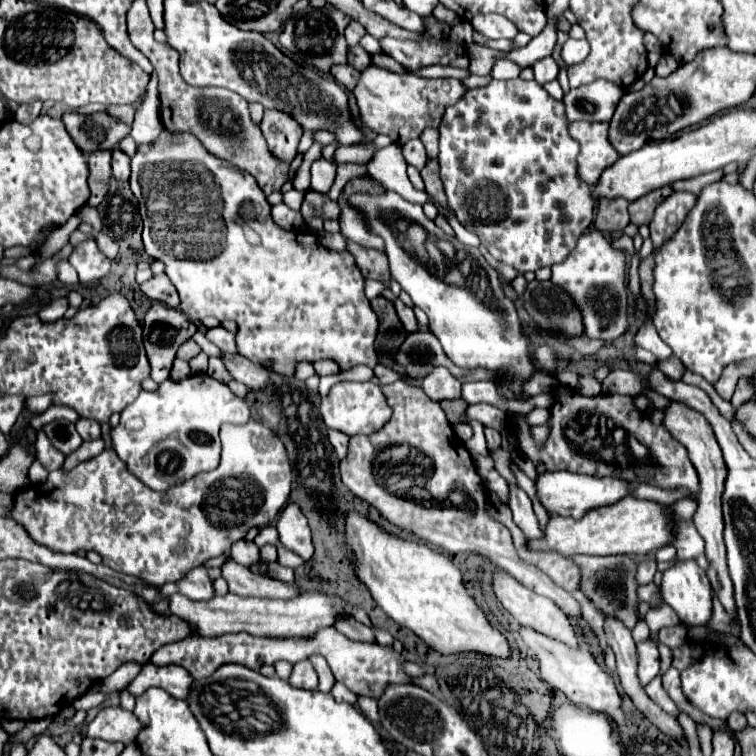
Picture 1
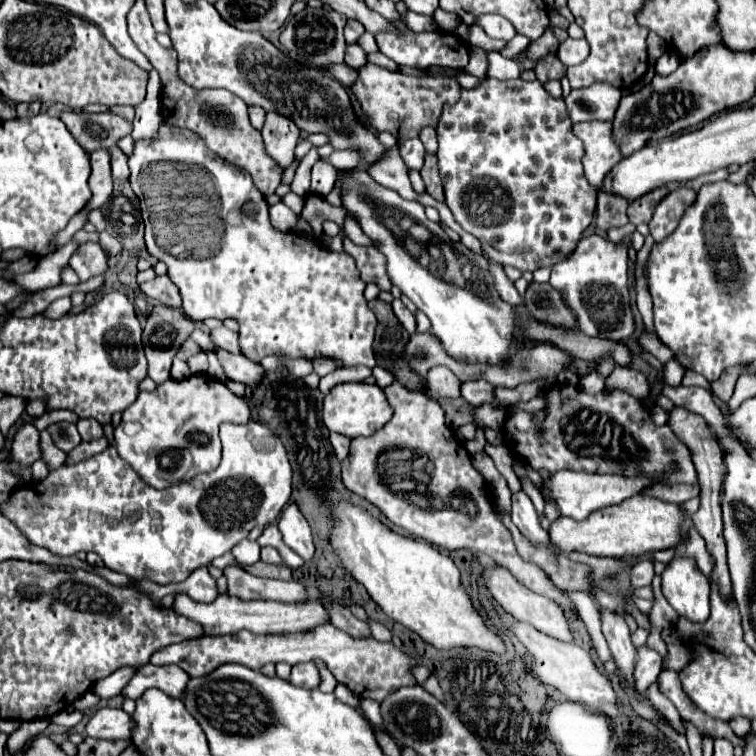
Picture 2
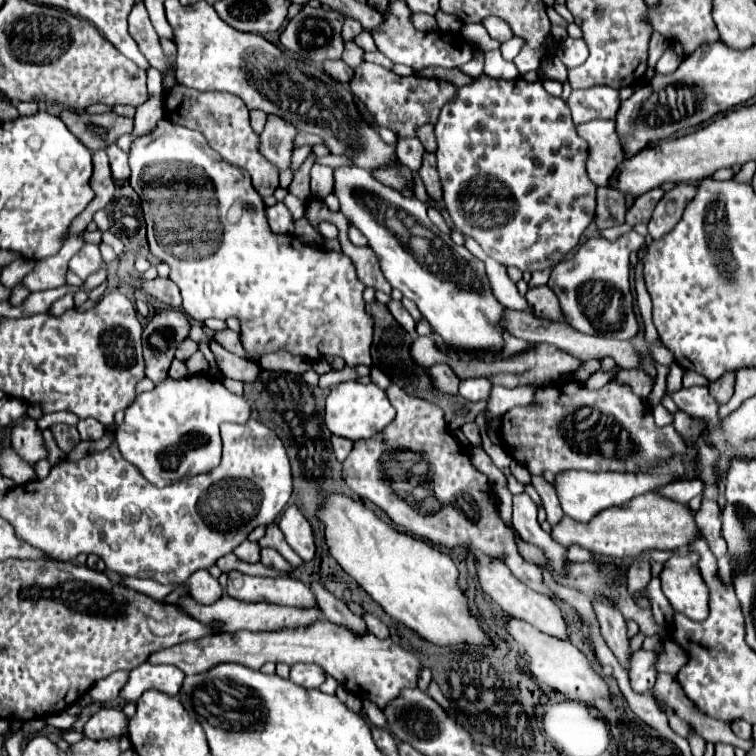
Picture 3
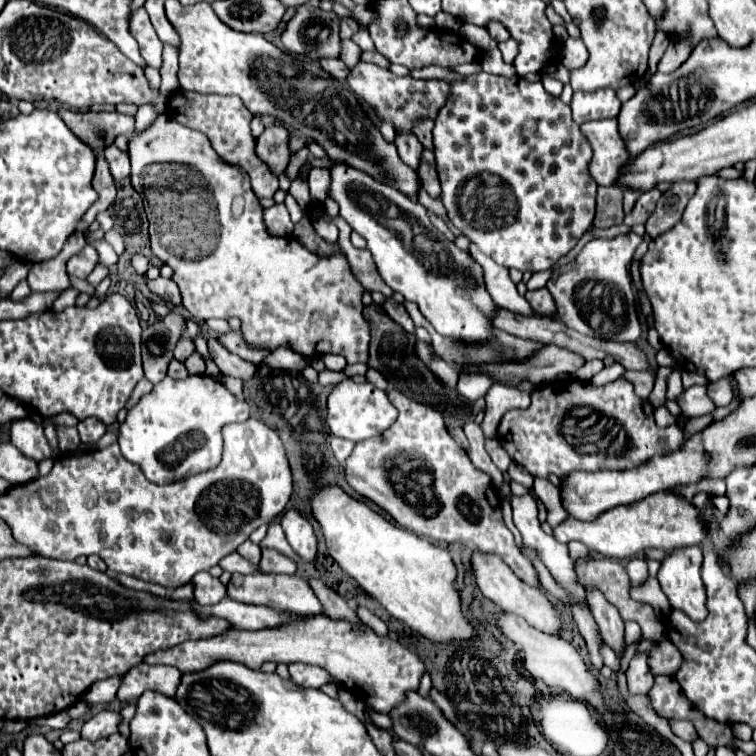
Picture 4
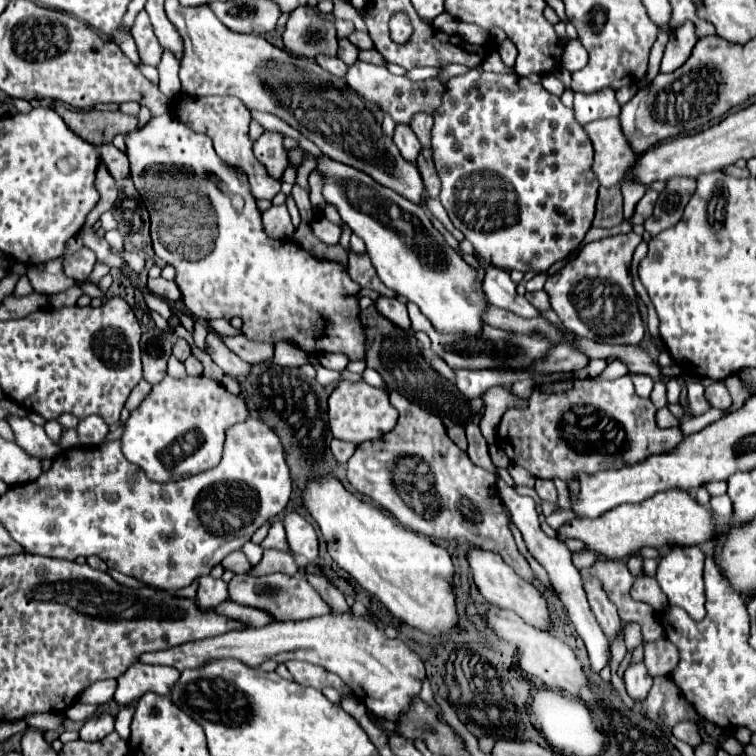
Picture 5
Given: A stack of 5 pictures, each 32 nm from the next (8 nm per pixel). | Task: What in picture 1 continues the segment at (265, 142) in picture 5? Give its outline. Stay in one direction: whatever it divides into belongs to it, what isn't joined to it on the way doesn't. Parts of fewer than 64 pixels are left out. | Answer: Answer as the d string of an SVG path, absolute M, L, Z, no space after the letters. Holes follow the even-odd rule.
M264 110L260 130L270 152L284 162L292 162L298 150L298 140L302 138L302 126L298 126L298 122L294 122L294 118L290 118L286 112Z

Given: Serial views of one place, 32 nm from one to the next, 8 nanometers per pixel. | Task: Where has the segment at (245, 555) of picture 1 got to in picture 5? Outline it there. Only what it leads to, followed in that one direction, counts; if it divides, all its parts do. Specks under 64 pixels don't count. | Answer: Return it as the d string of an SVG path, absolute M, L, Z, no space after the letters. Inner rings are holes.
M246 542L242 546L242 552L246 554L246 558L250 560L252 566L256 566L260 562L260 558L262 558L262 548L258 544L254 544L254 542Z

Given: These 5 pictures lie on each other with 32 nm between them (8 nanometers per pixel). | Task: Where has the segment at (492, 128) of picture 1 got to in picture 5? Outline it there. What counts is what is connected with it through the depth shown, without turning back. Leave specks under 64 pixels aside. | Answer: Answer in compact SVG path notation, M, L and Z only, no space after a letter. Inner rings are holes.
M470 70L468 74L464 74L464 76L454 76L454 78L450 78L448 80L448 84L446 84L446 92L444 92L444 98L442 98L442 106L434 112L434 128L432 128L432 152L434 152L434 164L436 164L436 172L438 172L438 176L440 176L440 180L442 180L442 192L440 192L440 200L442 200L442 204L444 204L444 208L446 208L446 212L448 212L448 216L450 216L450 220L452 220L452 224L472 242L472 246L484 256L484 258L490 258L496 266L502 266L502 268L514 268L514 270L520 270L520 272L546 272L552 264L556 264L558 260L564 260L578 244L580 244L580 240L584 238L584 234L588 232L588 228L592 226L592 218L594 218L594 206L596 206L596 194L598 194L598 180L596 180L596 176L594 176L594 172L590 170L590 166L592 166L592 156L594 156L594 150L592 150L592 144L590 144L590 140L588 140L588 136L586 136L586 132L582 130L582 126L574 120L574 114L572 114L572 110L570 108L566 108L562 102L560 102L560 98L558 96L554 96L554 94L550 94L550 92L546 92L544 90L544 86L538 82L538 84L534 84L534 82L530 82L528 78L522 78L522 76L516 76L516 74L490 74L490 72L484 72L484 70Z

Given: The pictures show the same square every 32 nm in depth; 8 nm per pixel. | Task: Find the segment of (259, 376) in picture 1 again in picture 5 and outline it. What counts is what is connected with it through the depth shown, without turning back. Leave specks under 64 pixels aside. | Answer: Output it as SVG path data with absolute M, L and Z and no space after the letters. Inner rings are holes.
M208 334L206 336L206 352L210 354L210 358L224 370L224 374L234 376L234 378L242 378L244 374L250 372L250 364L240 360L234 352L230 352L222 338L216 334Z

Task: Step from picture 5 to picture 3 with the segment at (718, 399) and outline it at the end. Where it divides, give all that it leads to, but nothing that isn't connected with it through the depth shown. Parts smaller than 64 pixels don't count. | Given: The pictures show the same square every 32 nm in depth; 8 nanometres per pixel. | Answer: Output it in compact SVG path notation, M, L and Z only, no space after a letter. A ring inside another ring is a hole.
M728 370L722 378L718 378L716 382L710 382L708 390L716 398L718 404L726 404L732 398L732 394L734 394L734 382L736 382L736 372L738 370Z

